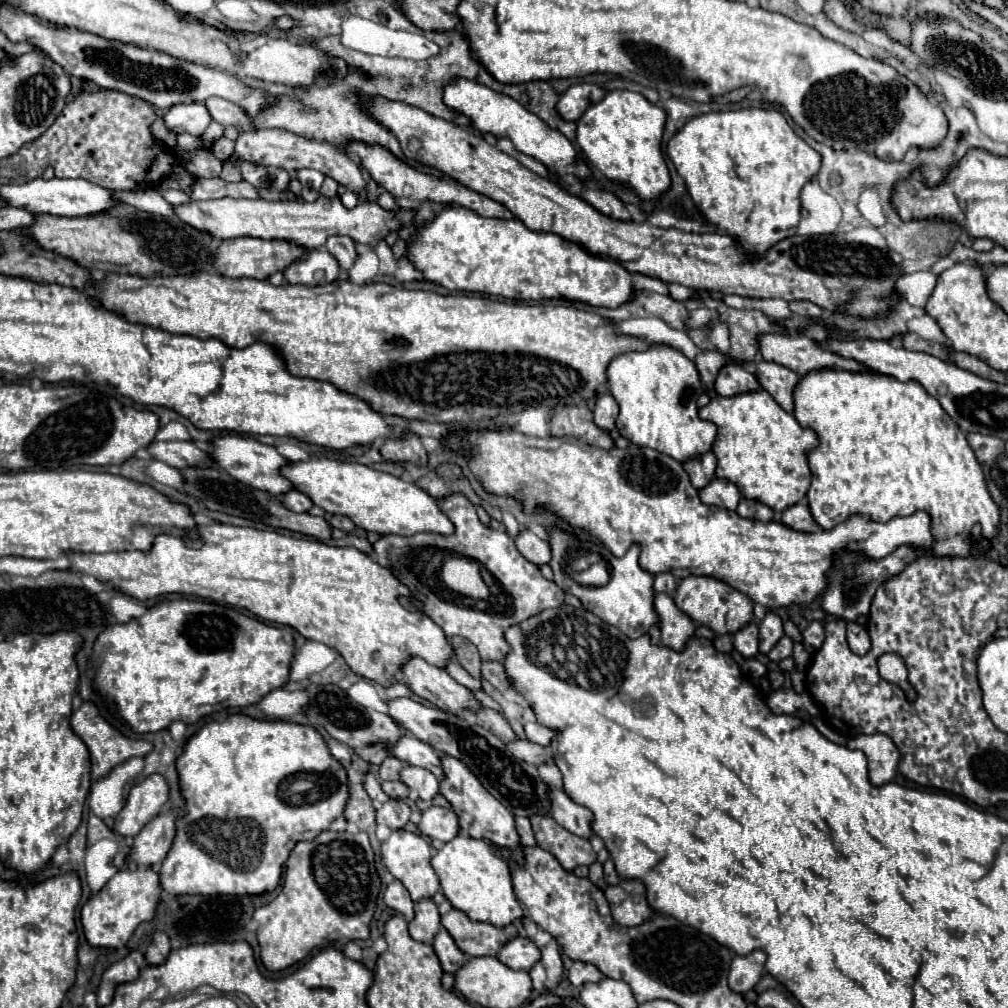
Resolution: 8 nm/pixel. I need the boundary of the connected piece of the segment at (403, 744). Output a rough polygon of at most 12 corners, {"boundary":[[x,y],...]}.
{"boundary":[[411,734],[389,754],[439,778],[439,752]]}

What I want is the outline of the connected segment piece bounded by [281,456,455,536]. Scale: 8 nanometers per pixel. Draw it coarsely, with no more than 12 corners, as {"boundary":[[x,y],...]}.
{"boundary":[[311,456],[281,476],[367,532],[453,534],[437,500],[365,464]]}

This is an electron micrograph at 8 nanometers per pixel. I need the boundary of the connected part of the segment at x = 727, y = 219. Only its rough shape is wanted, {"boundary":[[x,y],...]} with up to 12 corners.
{"boundary":[[775,108],[699,114],[667,154],[751,250],[795,234],[821,156]]}

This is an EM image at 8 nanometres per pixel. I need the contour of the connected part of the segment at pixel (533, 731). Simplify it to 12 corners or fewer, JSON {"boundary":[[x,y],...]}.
{"boundary":[[537,722],[525,724],[527,740],[549,746],[555,730],[547,730]]}

